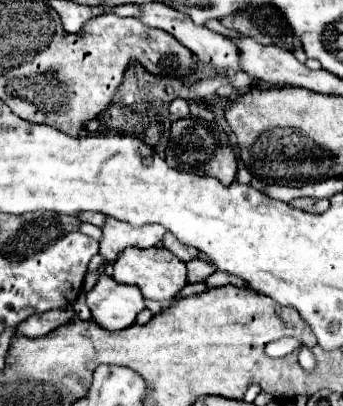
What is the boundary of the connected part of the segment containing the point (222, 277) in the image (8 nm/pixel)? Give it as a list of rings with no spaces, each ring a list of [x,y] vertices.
[[[216,270],[208,280],[206,284],[212,288],[212,286],[226,286],[226,284],[232,284],[232,286],[240,286],[240,288],[246,288],[246,282],[242,282],[242,278],[234,276],[234,274],[228,274],[228,272],[220,272]]]

